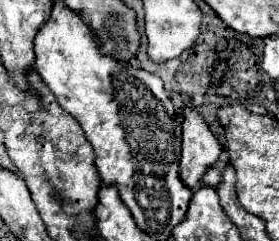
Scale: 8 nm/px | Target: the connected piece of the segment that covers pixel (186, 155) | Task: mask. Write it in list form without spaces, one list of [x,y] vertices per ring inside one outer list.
[[[185,106],[183,116],[185,120],[179,176],[191,190],[195,190],[205,170],[219,160],[223,148],[219,144],[219,138],[211,132],[209,124],[195,106]]]

